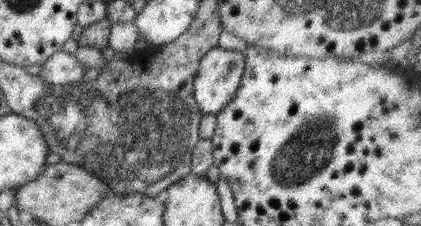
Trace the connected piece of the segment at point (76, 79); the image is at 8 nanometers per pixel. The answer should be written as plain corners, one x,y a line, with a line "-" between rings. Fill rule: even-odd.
59,51
53,53
42,65
39,76
47,84
64,85
80,83
86,68
75,55

